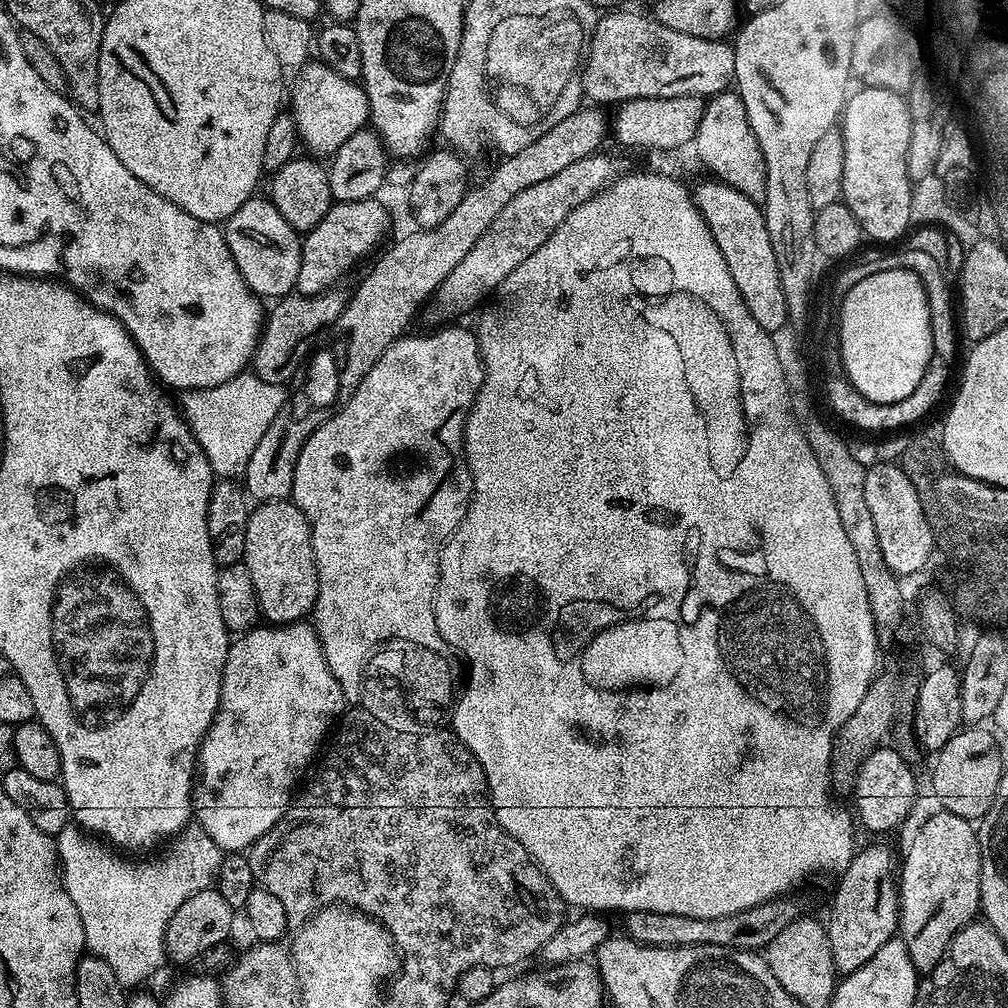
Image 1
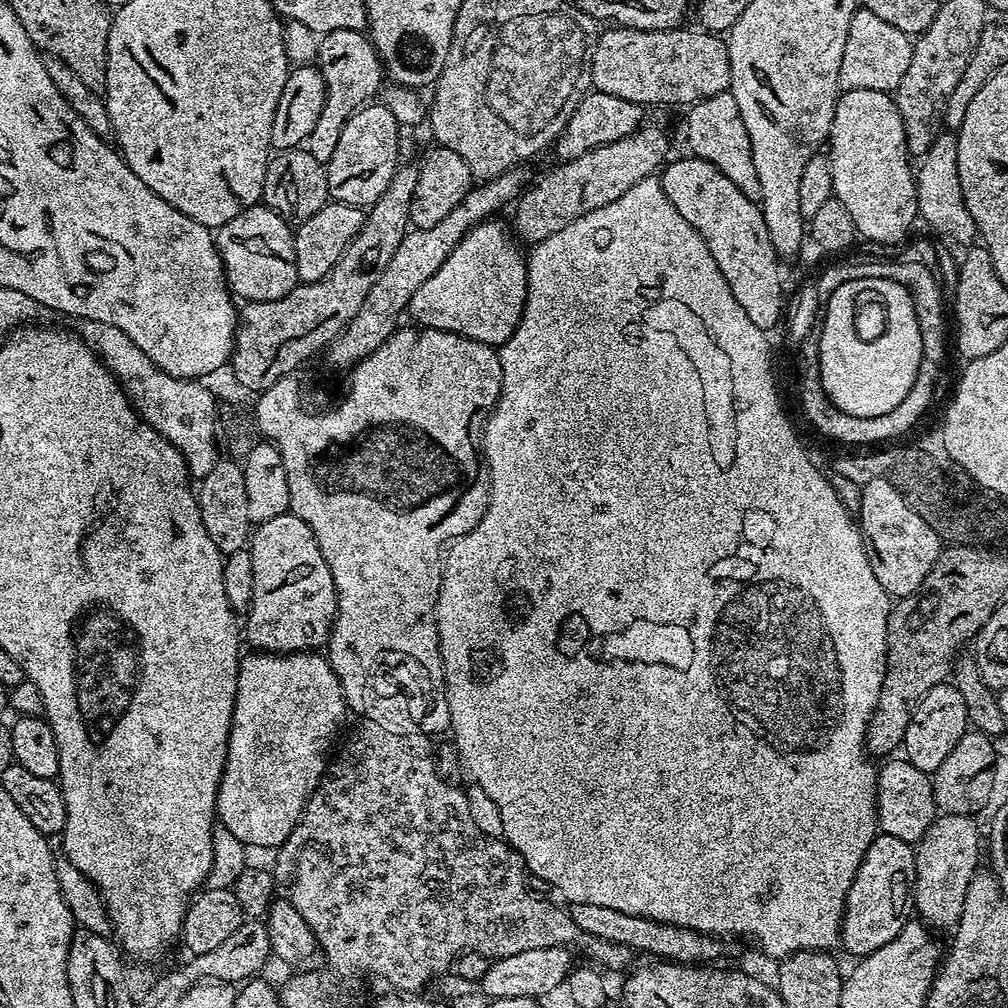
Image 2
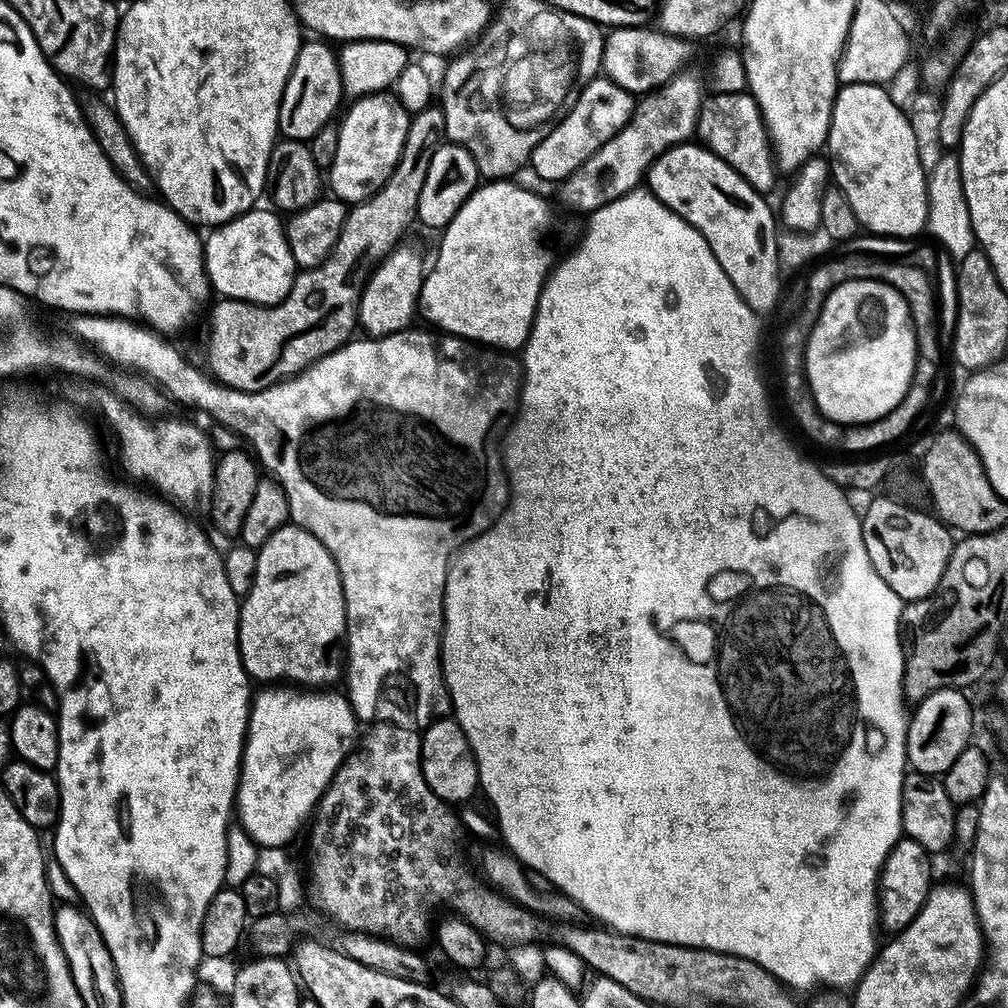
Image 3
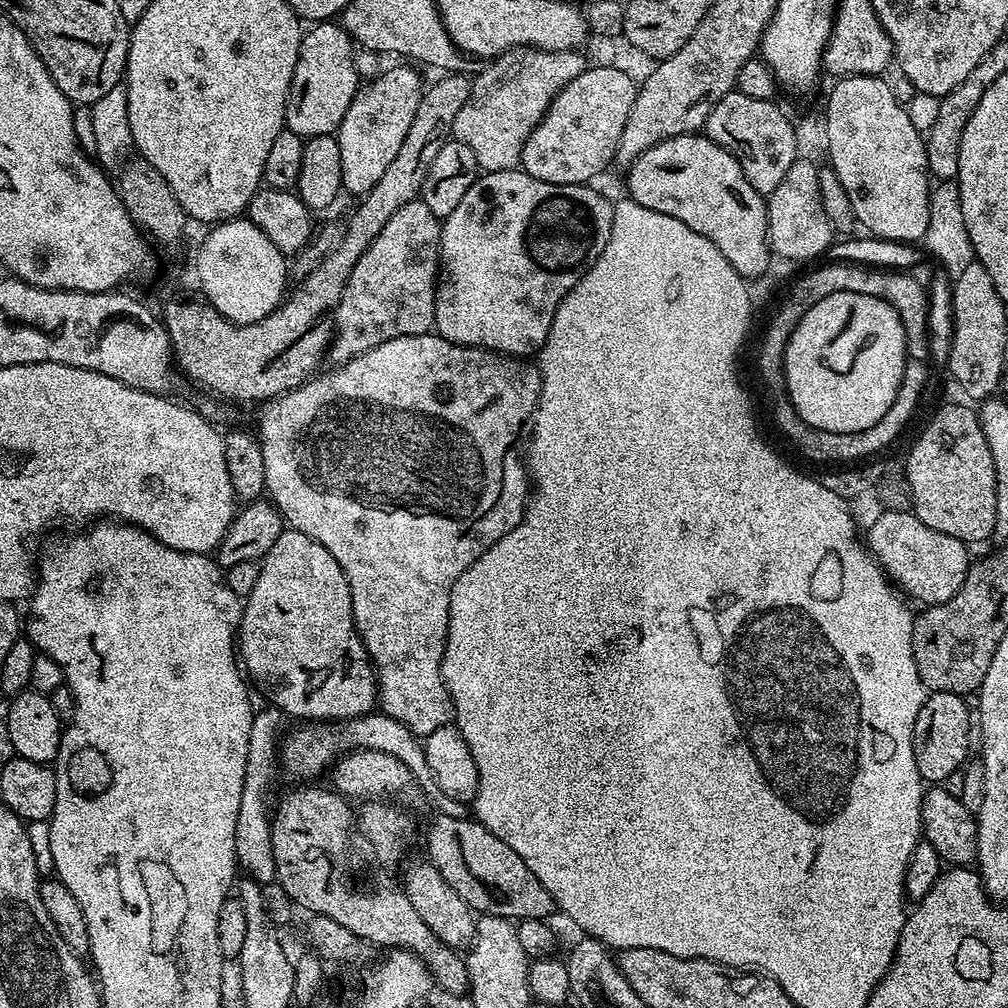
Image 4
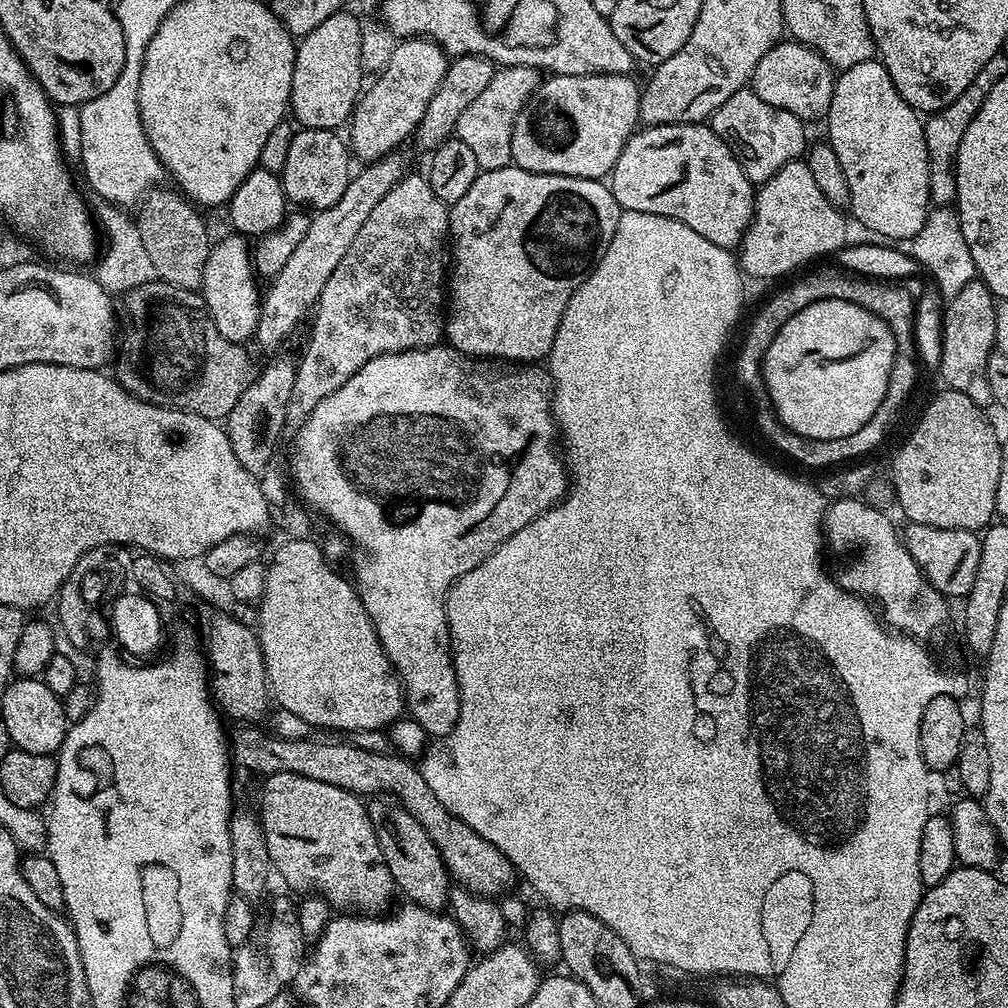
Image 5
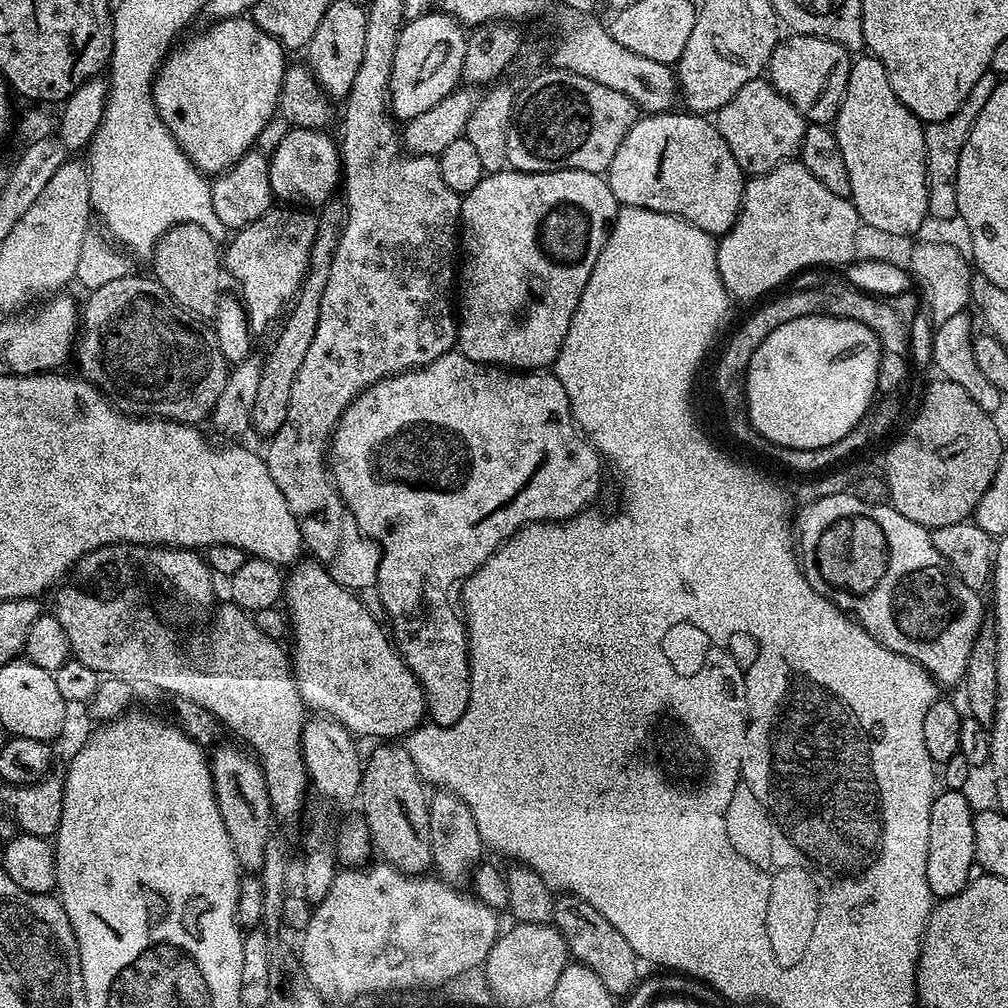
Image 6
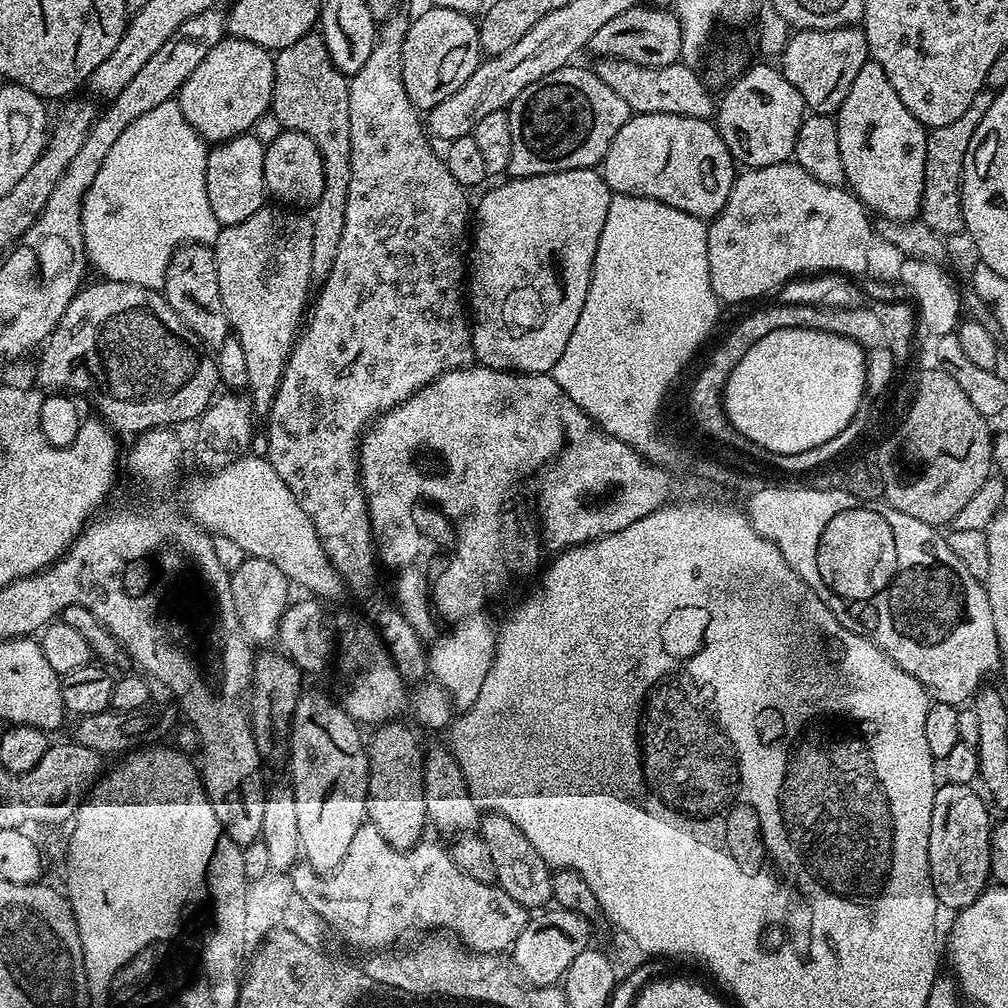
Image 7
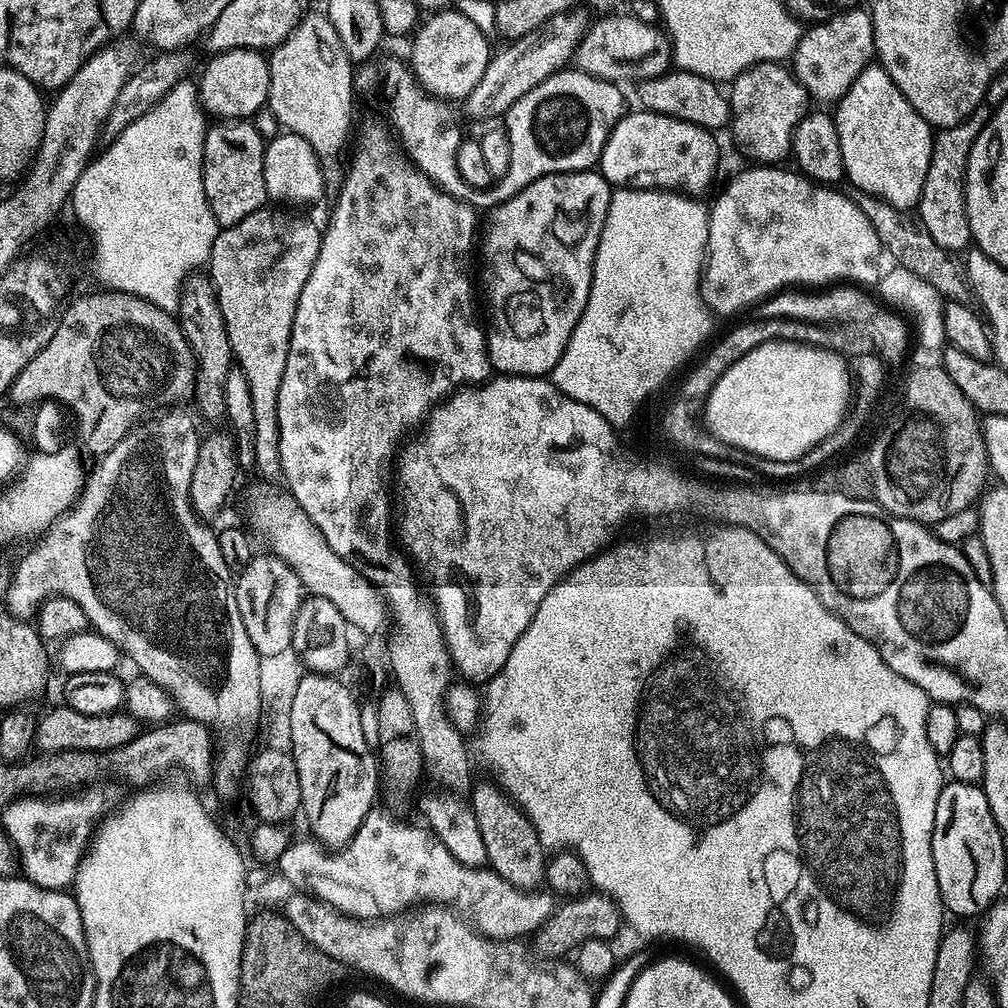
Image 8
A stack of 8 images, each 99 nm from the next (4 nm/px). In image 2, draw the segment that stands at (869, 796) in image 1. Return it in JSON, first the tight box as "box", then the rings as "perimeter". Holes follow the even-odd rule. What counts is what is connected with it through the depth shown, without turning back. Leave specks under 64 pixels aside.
{"box":[876,758,938,845],"perimeter":[[[907,758],[899,759],[889,759],[889,764],[879,769],[876,778],[876,819],[883,835],[902,838],[902,842],[915,845],[924,837],[926,830],[930,830],[938,815],[932,776],[918,770],[918,766],[914,766]]]}

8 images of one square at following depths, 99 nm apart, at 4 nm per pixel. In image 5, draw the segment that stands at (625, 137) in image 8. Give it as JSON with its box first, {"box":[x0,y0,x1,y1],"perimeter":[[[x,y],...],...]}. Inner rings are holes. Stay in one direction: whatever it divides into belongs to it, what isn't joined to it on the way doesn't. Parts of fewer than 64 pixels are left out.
{"box":[610,122,756,250],"perimeter":[[[704,122],[644,126],[633,132],[611,170],[610,187],[624,212],[675,218],[690,226],[690,230],[698,230],[702,238],[710,238],[714,246],[729,250],[739,249],[744,243],[744,235],[752,221],[752,207],[756,205],[754,185],[746,178],[738,158],[734,158],[730,146],[726,146],[726,142],[722,142],[722,138],[718,138],[712,127]]]}

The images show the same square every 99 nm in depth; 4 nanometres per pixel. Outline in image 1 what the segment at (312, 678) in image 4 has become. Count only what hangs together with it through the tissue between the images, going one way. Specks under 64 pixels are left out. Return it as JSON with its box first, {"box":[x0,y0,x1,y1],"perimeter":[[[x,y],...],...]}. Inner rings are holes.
{"box":[242,499,318,626],"perimeter":[[[291,499],[266,500],[249,511],[242,562],[250,570],[260,615],[269,625],[283,626],[305,619],[318,598],[318,570],[308,520]]]}

